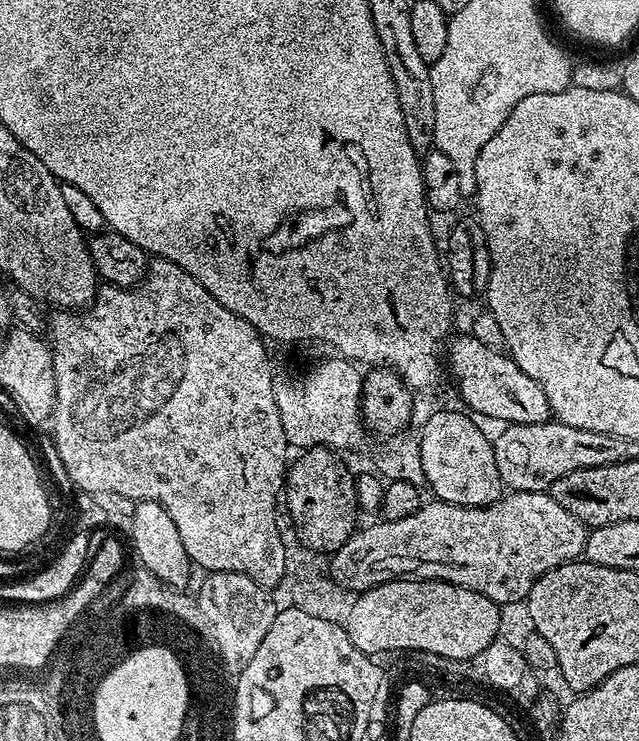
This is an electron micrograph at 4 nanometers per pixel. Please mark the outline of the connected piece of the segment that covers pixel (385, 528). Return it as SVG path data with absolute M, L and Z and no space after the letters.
M509 491L501 495L499 500L483 504L481 508L467 508L438 499L433 499L431 503L421 503L420 509L406 518L381 519L380 524L361 527L353 532L337 552L331 553L332 579L352 594L369 592L374 586L390 582L393 578L441 580L444 584L474 590L495 604L504 605L527 601L533 582L542 578L542 574L554 570L559 564L583 557L589 529L578 518L574 518L570 510L562 510L562 506L558 506L548 492Z

